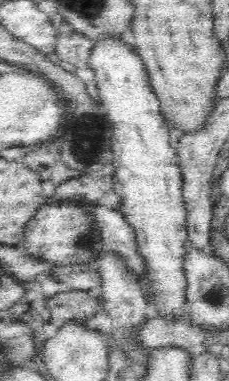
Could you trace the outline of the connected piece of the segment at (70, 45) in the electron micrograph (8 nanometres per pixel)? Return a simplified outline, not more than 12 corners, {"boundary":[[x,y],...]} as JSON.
{"boundary":[[68,22],[61,24],[54,52],[75,74],[91,96],[96,85],[89,65],[95,43]]}

